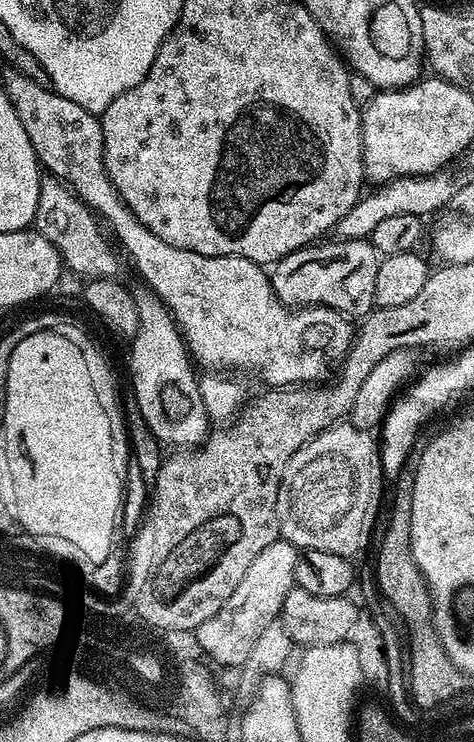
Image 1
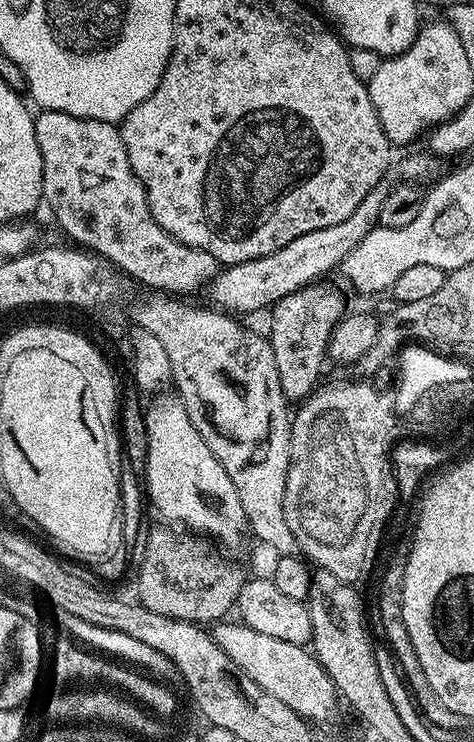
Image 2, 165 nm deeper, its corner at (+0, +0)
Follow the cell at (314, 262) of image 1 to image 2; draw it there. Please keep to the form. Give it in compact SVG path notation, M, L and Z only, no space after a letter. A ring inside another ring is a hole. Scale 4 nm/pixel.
M328 282L307 284L302 290L273 304L270 309L274 366L278 366L282 394L289 402L303 402L312 395L318 384L316 379L326 363L331 332L346 315L343 294L334 285L324 283Z

